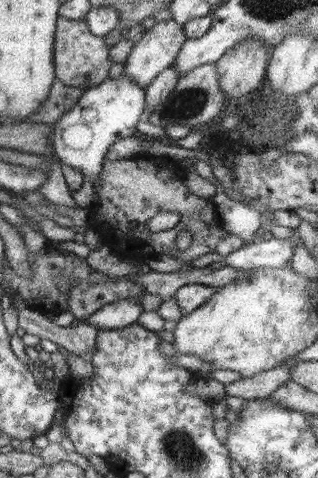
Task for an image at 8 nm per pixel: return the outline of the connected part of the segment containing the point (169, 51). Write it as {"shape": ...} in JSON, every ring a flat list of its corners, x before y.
{"shape":[[173,18,170,21,162,20,156,23,150,30,142,33,142,39,135,41,133,49,127,60,124,61,124,72,139,87,146,88,165,69,171,67,183,43,187,41,184,26,179,25]]}

